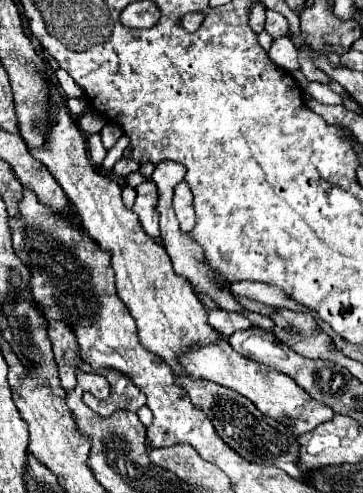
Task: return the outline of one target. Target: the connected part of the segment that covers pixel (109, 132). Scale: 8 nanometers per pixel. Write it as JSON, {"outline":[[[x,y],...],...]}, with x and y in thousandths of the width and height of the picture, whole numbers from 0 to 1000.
{"outline":[[[298,247],[287,260],[281,260],[281,268],[275,268],[275,276],[281,276],[281,288],[287,288],[287,296],[292,296],[292,304],[303,304],[314,292],[320,292],[320,284],[336,276],[336,264],[320,256],[320,252],[309,252],[309,247]]]}

